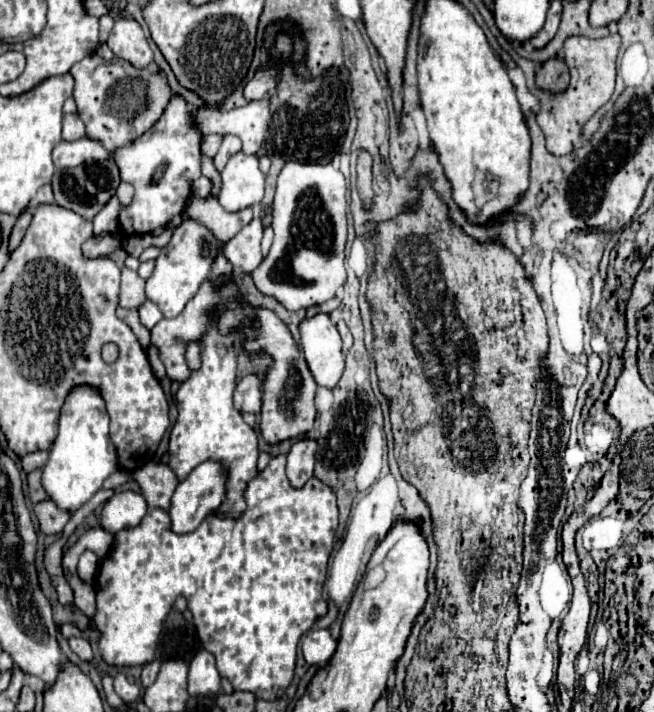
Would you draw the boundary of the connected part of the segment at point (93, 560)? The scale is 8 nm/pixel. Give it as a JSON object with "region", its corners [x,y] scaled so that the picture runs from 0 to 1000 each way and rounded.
{"region":[[[138,772],[125,775],[125,787],[119,789],[119,809],[125,815],[131,815],[131,817],[141,820],[144,817],[144,809],[147,809],[150,792],[153,792],[153,784],[144,775],[138,775]]]}

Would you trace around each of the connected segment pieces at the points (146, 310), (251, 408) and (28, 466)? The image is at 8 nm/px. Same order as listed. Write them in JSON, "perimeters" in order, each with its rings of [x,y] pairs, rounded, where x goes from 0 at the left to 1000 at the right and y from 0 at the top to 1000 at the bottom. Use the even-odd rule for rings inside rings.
{"perimeters":[[[[220,424],[214,433],[211,433],[211,438],[214,438],[214,452],[223,458],[223,461],[232,461],[235,455],[242,455],[245,449],[248,449],[248,438],[242,435],[242,430],[235,427],[235,424]]],[[[376,525],[364,534],[358,548],[361,576],[394,581],[401,573],[401,531],[398,525]]],[[[49,635],[34,643],[34,660],[49,663],[55,657],[64,657],[70,652],[70,646],[73,646],[73,635]]]]}

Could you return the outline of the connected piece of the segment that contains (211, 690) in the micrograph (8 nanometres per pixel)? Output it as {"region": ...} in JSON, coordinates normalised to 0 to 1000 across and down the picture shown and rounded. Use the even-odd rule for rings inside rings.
{"region":[[[306,910],[291,927],[287,972],[306,978],[327,978],[336,972],[336,947],[330,941],[327,921],[312,910]]]}

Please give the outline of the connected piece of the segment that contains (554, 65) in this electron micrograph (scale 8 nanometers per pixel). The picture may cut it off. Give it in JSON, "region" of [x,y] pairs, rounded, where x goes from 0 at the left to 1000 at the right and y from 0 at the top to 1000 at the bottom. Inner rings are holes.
{"region":[[[841,81],[835,84],[826,98],[820,101],[820,121],[829,126],[844,126],[844,129],[859,129],[869,121],[872,101],[862,84],[856,81]]]}

